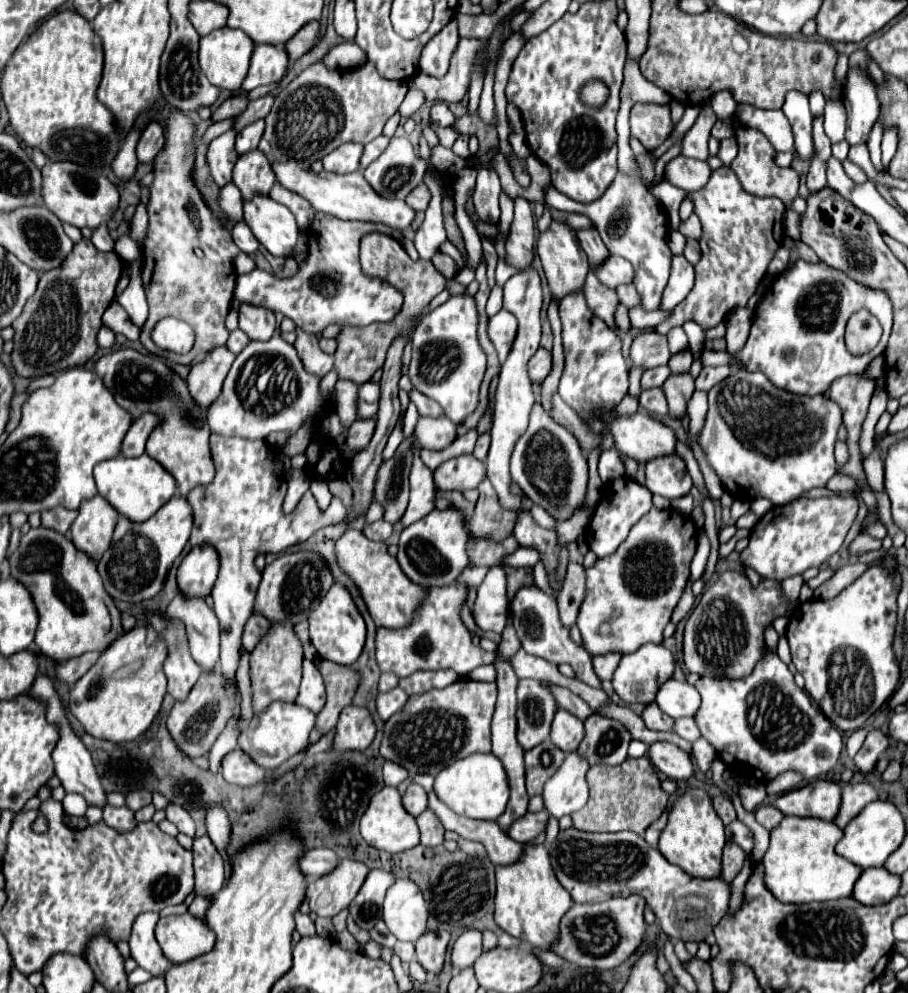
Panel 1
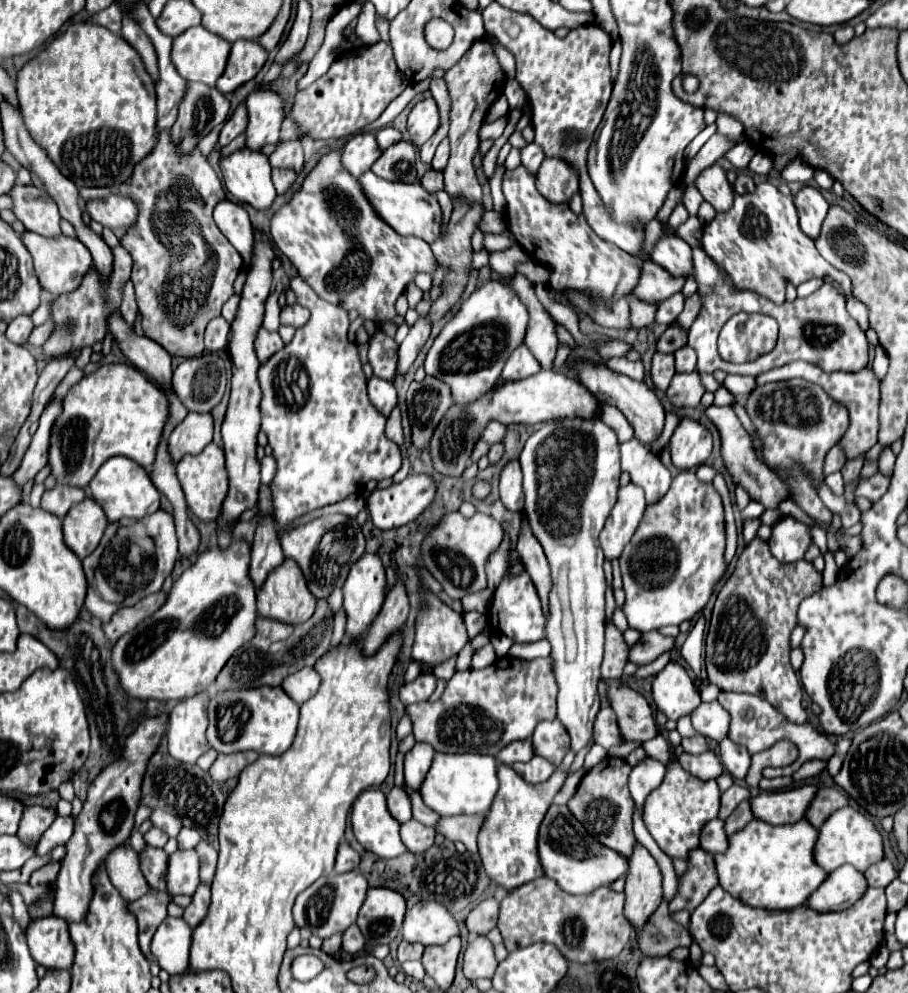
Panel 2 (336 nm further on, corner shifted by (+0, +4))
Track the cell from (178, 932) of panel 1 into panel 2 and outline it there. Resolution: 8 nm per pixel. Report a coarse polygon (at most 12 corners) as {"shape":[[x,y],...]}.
{"shape":[[166,917],[150,949],[164,971],[188,971],[192,929]]}

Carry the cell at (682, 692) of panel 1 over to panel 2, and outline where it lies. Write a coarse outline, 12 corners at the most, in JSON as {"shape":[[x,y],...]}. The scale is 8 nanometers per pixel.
{"shape":[[718,701],[692,713],[694,729],[714,741],[728,737],[730,715]]}

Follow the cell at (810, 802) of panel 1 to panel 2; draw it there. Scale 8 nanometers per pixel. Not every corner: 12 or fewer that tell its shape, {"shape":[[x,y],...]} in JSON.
{"shape":[[814,785],[762,791],[750,799],[754,819],[796,823],[818,791]]}

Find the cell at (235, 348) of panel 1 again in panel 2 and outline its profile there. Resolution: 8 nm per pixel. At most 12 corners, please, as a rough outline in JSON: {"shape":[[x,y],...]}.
{"shape":[[218,317],[206,327],[206,349],[220,351],[228,345],[230,323]]}

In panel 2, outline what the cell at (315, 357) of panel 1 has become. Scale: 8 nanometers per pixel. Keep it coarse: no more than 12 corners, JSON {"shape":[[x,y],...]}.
{"shape":[[298,303],[280,313],[282,325],[302,327],[310,311]]}

